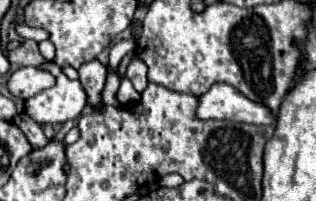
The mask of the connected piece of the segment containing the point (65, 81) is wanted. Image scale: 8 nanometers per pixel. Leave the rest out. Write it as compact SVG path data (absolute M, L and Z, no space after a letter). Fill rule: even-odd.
M46 61L40 68L54 75L56 84L26 100L26 114L38 124L62 124L78 118L86 106L86 94L80 80L66 78L54 61Z

